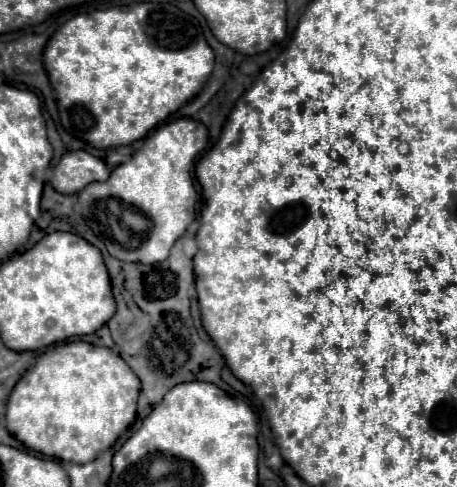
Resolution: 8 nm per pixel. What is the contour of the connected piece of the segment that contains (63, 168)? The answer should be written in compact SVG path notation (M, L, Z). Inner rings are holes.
M71 150L53 166L51 186L61 194L77 194L91 182L105 182L107 174L111 174L111 170L101 158L85 150Z

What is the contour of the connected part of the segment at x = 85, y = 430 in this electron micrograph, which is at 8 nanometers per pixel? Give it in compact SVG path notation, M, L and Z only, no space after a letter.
M87 342L57 344L55 348L43 352L27 376L15 384L7 402L7 430L27 448L49 458L87 464L93 462L103 450L111 448L115 440L133 424L139 393L139 378L113 350Z

